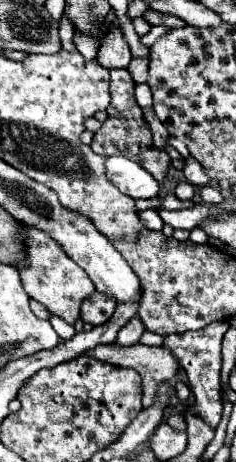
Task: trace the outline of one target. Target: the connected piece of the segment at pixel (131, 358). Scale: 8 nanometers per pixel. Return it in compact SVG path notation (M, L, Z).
M101 344L99 348L93 348L91 352L83 352L83 354L97 358L99 362L109 362L113 366L137 370L143 378L143 388L145 388L142 409L146 409L151 404L151 398L155 396L155 384L173 378L179 368L175 356L161 346L135 344L135 348L119 348L117 344Z

